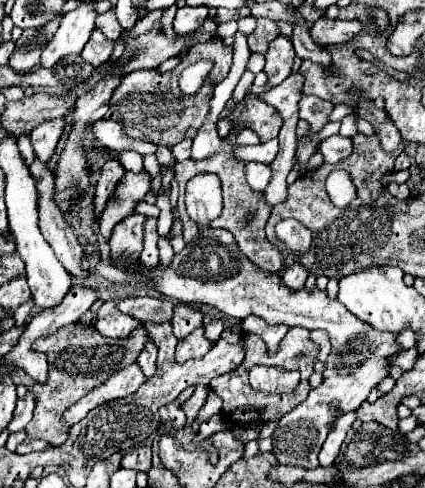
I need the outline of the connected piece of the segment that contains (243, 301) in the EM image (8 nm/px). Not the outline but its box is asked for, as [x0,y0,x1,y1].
[129,227,399,469]

